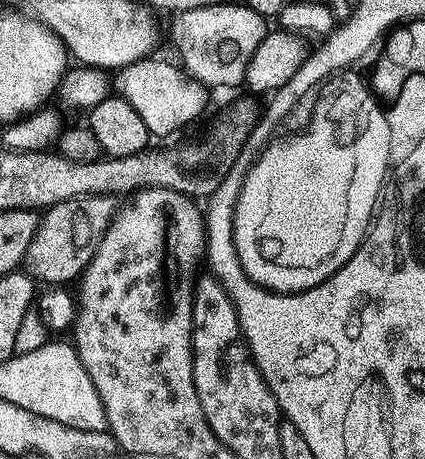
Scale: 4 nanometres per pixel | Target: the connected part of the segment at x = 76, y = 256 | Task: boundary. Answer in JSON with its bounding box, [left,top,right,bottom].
[23,193,118,287]

